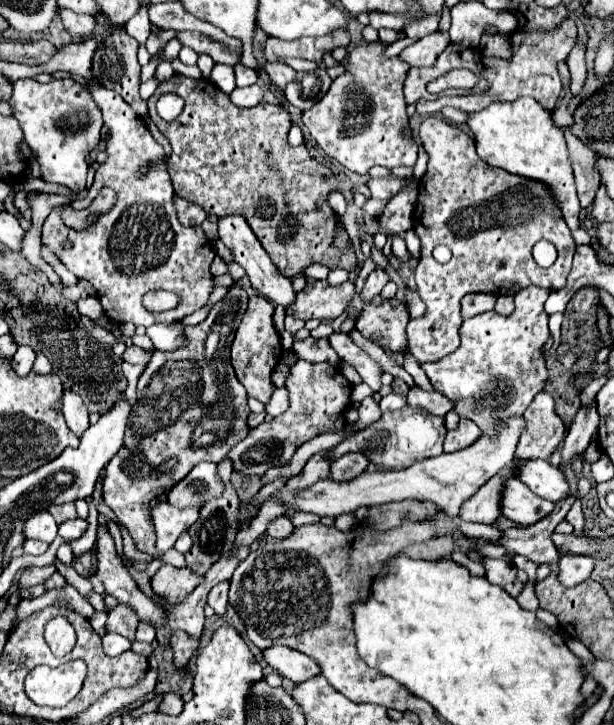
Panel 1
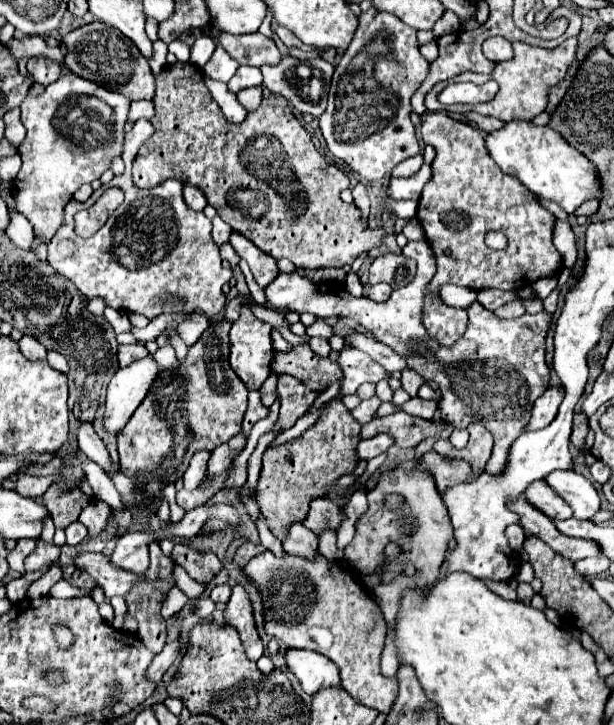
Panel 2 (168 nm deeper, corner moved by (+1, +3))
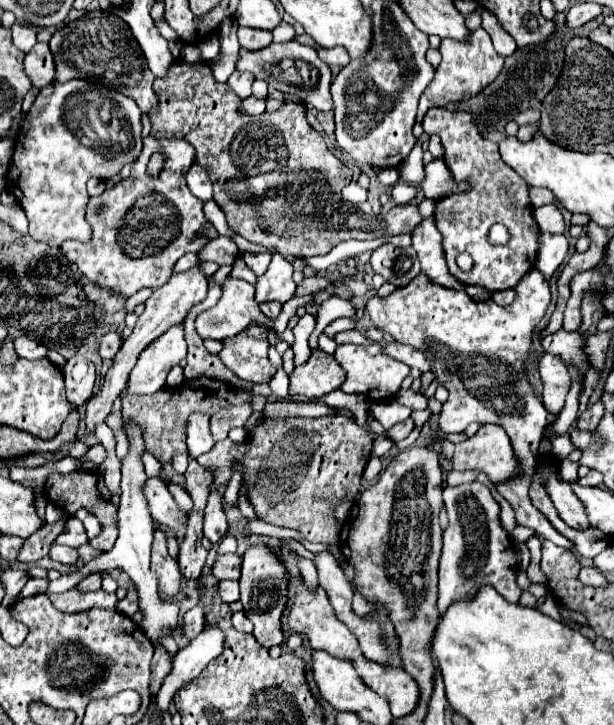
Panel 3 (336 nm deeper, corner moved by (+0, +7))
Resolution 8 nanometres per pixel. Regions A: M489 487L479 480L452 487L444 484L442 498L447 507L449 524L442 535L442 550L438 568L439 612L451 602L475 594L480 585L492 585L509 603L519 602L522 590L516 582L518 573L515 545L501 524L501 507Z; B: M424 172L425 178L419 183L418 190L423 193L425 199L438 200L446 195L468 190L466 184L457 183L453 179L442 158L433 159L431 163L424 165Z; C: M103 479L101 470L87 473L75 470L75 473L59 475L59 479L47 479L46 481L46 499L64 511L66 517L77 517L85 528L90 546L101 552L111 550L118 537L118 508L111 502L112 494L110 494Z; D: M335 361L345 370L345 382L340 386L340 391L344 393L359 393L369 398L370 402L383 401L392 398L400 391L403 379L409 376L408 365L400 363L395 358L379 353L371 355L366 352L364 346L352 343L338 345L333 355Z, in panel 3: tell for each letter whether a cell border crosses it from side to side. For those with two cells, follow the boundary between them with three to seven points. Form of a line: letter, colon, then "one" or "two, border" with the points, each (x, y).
A: one
B: one
C: two, border (74, 515), (79, 508), (86, 508), (100, 523), (101, 532), (88, 540)
D: one

